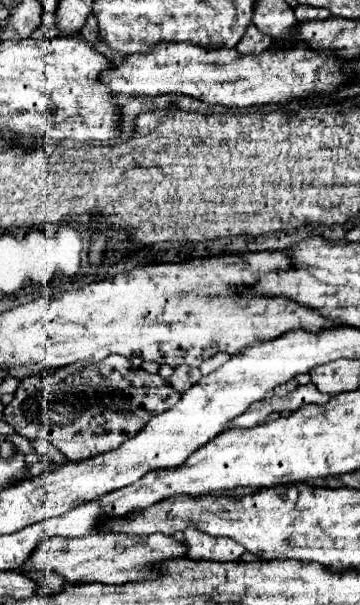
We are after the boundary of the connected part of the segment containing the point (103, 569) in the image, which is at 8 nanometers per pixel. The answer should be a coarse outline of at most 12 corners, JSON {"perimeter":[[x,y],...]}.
{"perimeter":[[173,536],[45,538],[19,572],[67,584],[147,580],[187,554]]}

